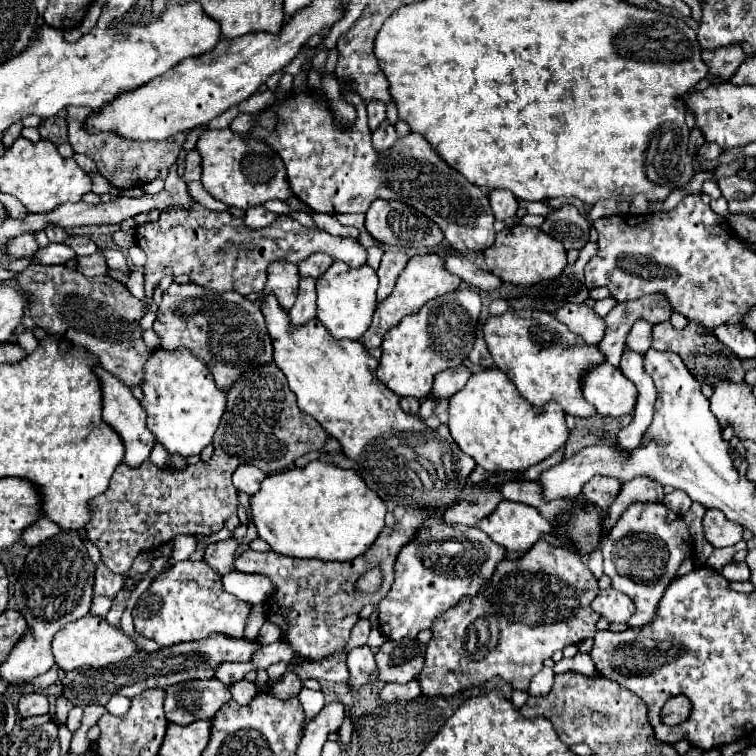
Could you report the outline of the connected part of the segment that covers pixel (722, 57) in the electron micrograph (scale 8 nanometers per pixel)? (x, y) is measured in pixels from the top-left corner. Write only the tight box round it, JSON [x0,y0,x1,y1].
[702,44,746,82]

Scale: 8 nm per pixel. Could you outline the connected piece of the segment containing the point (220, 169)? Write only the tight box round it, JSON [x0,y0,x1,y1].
[196,130,292,210]

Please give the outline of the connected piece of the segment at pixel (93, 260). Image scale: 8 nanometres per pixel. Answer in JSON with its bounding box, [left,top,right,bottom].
[78,248,108,276]

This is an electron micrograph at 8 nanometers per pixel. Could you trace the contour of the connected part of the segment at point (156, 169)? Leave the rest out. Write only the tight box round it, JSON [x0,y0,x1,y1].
[66,106,186,190]

